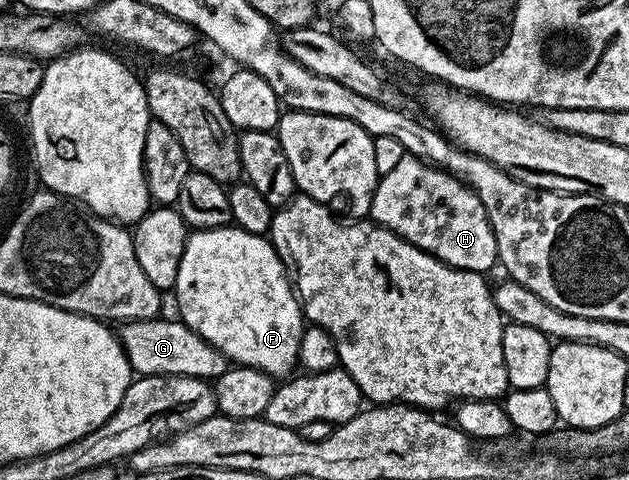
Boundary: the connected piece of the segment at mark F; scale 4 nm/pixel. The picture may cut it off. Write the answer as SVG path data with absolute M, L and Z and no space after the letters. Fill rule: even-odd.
M232 224L213 230L194 229L185 241L183 256L179 260L176 294L180 321L219 348L230 363L250 366L274 376L288 375L288 370L298 365L297 352L303 329L301 303L268 237L252 234Z

